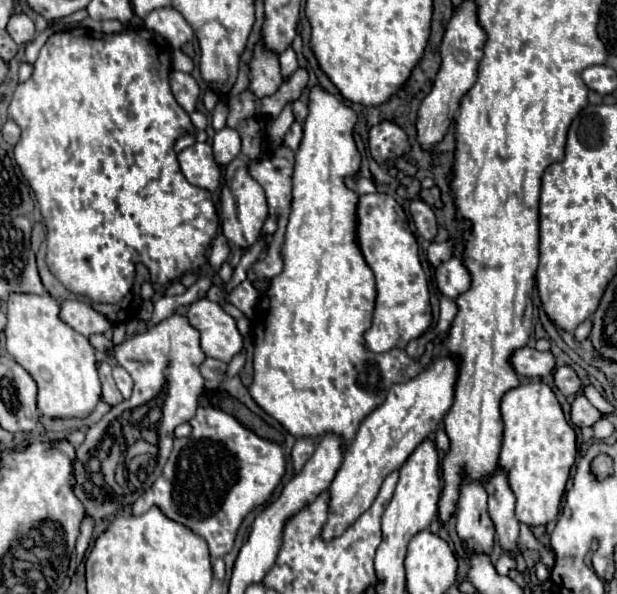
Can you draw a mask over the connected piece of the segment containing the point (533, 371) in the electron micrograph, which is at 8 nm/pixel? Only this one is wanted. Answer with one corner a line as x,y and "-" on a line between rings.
523,347
523,349
515,351
511,363
521,377
531,377
531,379
541,379
541,377
555,371
553,353
551,351
541,353
531,347

